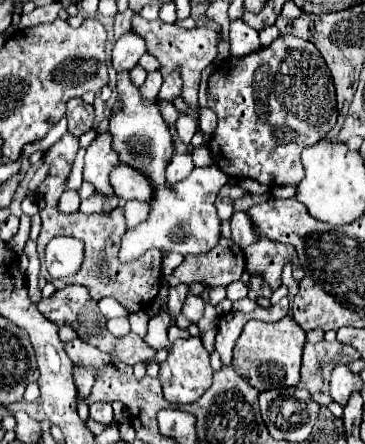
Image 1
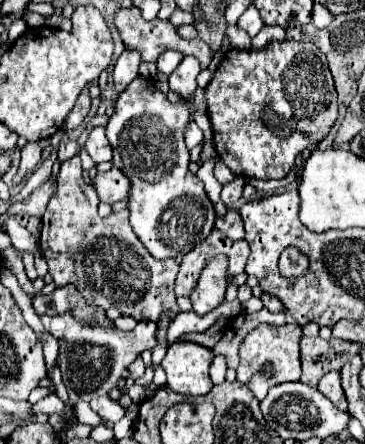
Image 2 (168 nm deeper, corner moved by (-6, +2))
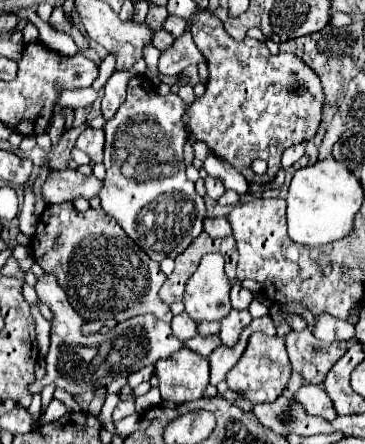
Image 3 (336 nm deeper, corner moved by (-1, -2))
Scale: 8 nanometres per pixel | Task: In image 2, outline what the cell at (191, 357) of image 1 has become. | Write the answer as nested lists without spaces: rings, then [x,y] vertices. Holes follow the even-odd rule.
[[[196,342],[170,344],[162,368],[168,376],[168,388],[186,396],[202,396],[212,390],[208,374],[214,352]]]

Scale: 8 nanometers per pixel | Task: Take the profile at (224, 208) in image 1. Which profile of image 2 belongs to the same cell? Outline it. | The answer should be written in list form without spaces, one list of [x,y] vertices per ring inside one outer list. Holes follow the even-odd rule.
[[[236,176],[232,182],[224,184],[224,188],[222,188],[222,202],[224,202],[226,206],[238,202],[238,200],[242,198],[242,188],[244,188],[244,184],[246,184],[246,180],[244,180],[244,178],[238,178],[238,176]]]

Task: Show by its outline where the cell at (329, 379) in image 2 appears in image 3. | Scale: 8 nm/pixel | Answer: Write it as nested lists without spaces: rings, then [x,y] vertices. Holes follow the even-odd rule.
[[[301,386],[293,394],[293,402],[301,404],[303,410],[307,410],[307,414],[321,416],[327,422],[333,422],[335,416],[337,416],[333,406],[331,406],[327,392],[323,390],[323,386]]]

